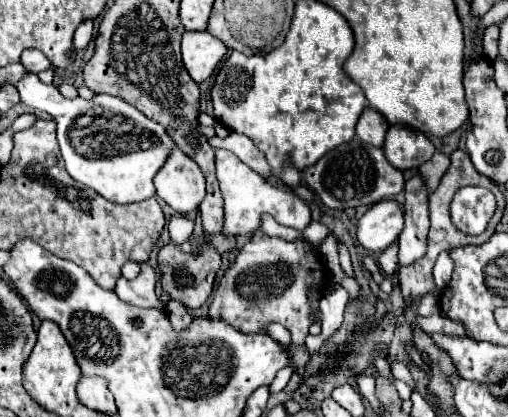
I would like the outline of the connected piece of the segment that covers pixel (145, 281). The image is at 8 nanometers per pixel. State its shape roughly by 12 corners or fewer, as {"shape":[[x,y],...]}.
{"shape":[[142,263],[137,279],[125,277],[115,293],[137,307],[165,311],[155,293],[157,271]]}

